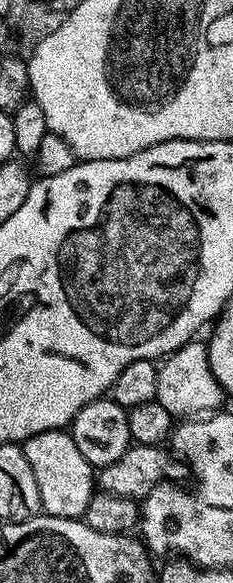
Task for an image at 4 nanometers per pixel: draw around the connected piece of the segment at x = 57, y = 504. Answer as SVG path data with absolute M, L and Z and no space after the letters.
M56 428L35 434L23 442L27 462L31 462L31 474L35 474L35 486L39 486L41 512L68 520L84 517L95 491L95 469L79 454L72 435Z

